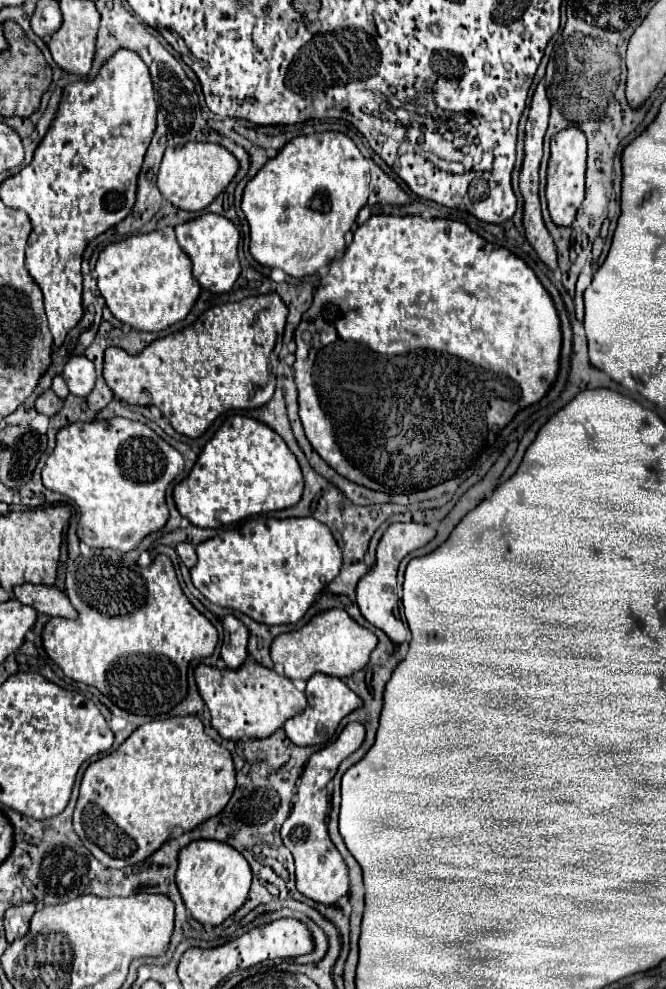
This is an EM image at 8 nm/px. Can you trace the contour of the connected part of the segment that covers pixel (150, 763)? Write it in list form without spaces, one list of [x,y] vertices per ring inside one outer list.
[[[198,716],[148,722],[116,752],[86,768],[74,810],[74,832],[106,868],[126,868],[152,856],[170,838],[172,826],[190,832],[220,814],[234,786],[230,752],[204,732]]]

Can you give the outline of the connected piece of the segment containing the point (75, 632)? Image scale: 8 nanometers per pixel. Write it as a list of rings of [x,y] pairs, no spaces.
[[[94,550],[94,556],[92,558],[76,558],[74,562],[68,564],[68,570],[66,570],[66,592],[70,596],[70,602],[72,606],[76,608],[78,612],[78,618],[76,620],[62,620],[62,618],[50,618],[50,622],[44,626],[44,632],[42,632],[42,640],[44,640],[44,650],[46,654],[62,668],[62,672],[76,680],[76,682],[82,682],[82,684],[88,684],[88,686],[94,686],[98,688],[104,696],[108,696],[118,708],[126,710],[126,712],[132,712],[132,714],[144,714],[144,716],[160,716],[160,714],[168,714],[174,706],[178,706],[186,692],[188,692],[188,664],[194,660],[194,658],[206,658],[214,652],[216,644],[218,644],[218,630],[210,624],[210,620],[206,620],[192,604],[190,600],[186,598],[186,594],[182,592],[180,588],[180,582],[176,578],[176,572],[174,572],[174,566],[170,562],[168,556],[158,556],[148,568],[142,568],[138,566],[138,550],[132,550],[132,552],[116,552],[116,550]]]

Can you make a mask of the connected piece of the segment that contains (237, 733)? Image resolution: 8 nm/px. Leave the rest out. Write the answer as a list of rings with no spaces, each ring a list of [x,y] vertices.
[[[246,662],[238,670],[218,670],[200,664],[194,670],[194,676],[198,692],[210,710],[210,724],[226,740],[268,738],[268,734],[274,734],[288,718],[300,714],[306,706],[304,692],[296,690],[290,678],[280,676],[258,662]]]

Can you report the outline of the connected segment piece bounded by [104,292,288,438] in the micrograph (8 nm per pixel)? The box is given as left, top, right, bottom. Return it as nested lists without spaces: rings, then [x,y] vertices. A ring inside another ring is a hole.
[[[274,292],[210,306],[194,324],[152,342],[138,356],[108,348],[104,380],[122,402],[156,406],[176,432],[200,438],[222,412],[258,408],[272,398],[274,348],[286,314],[286,304]]]

